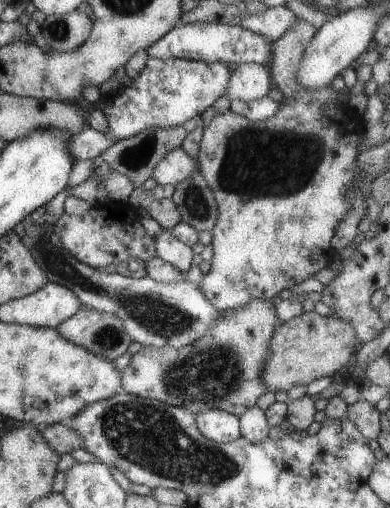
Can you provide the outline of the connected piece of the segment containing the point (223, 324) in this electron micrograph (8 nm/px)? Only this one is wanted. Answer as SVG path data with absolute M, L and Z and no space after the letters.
M254 300L245 306L221 312L221 318L196 343L176 349L170 346L143 347L132 361L121 371L122 390L126 393L157 399L158 401L182 406L198 416L209 409L221 409L240 417L247 409L257 404L258 398L268 392L261 382L261 371L269 356L269 342L282 323L275 314L275 306L264 300Z

